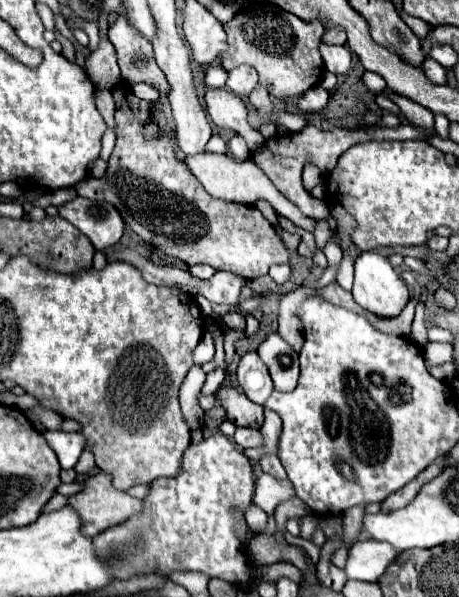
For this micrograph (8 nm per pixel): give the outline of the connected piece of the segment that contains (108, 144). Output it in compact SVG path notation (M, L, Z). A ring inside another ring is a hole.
M108 128L106 134L104 134L104 138L102 138L102 152L100 152L100 158L102 158L104 162L110 158L112 150L114 150L114 142L116 142L116 134Z

